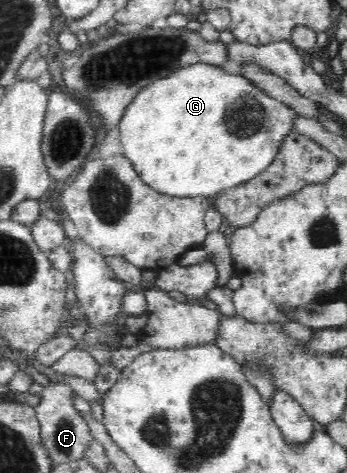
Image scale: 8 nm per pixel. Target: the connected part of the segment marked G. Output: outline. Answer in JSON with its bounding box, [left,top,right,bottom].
[117,63,301,199]

